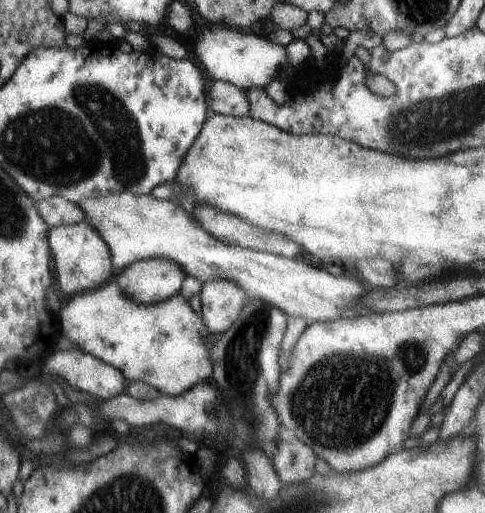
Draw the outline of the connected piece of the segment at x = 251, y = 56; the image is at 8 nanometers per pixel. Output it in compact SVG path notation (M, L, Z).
M208 26L193 42L195 58L205 74L215 81L227 81L240 89L265 88L274 80L285 62L289 62L285 48L262 36L243 34L229 27Z

